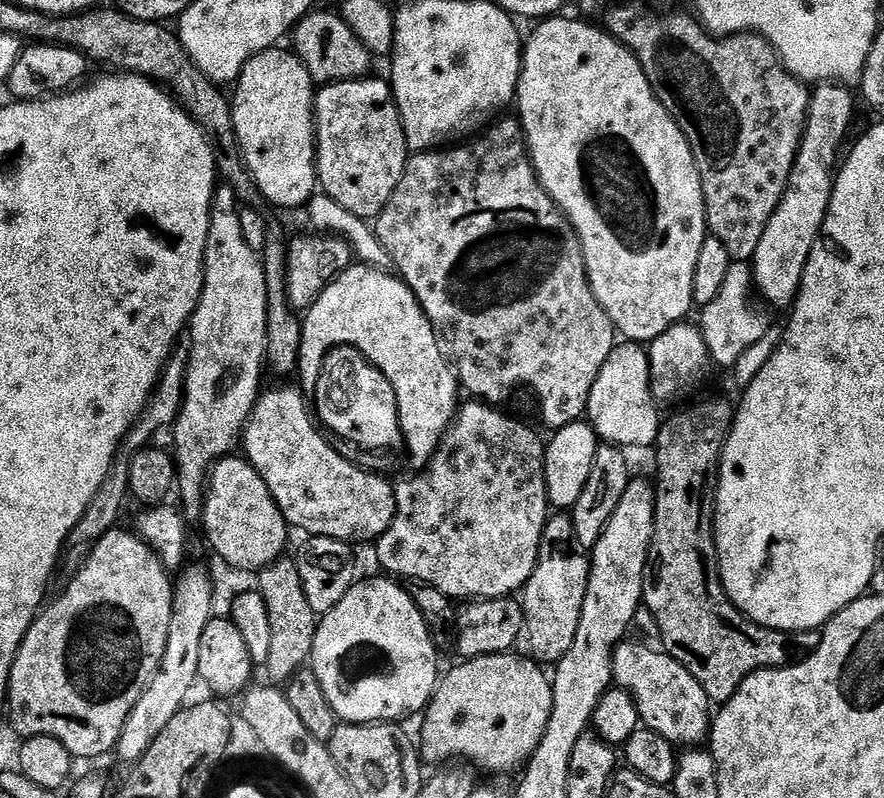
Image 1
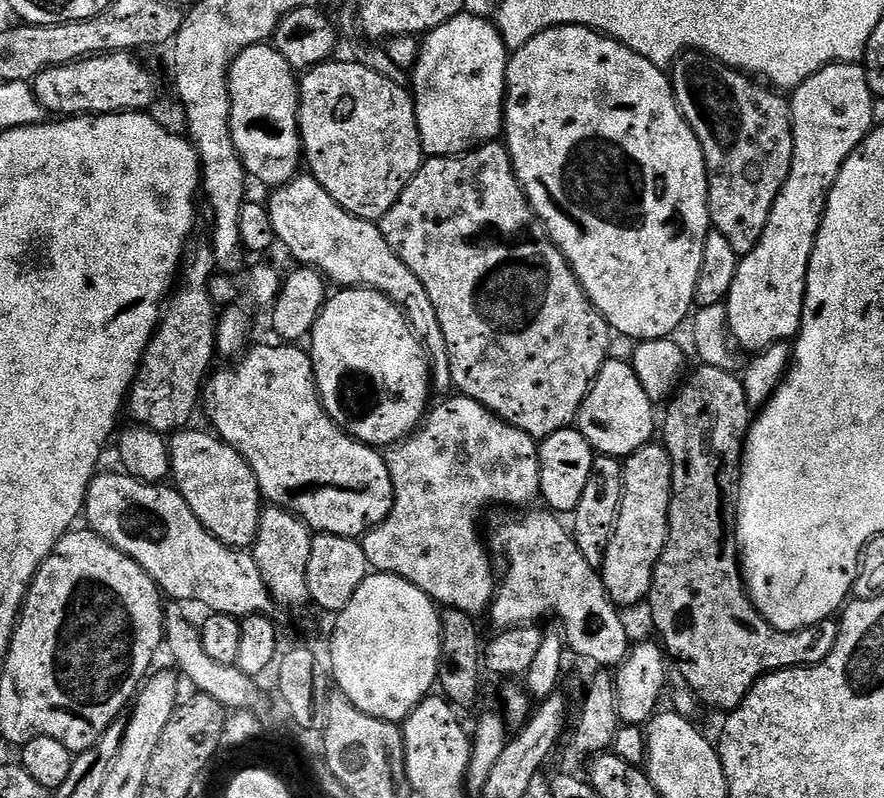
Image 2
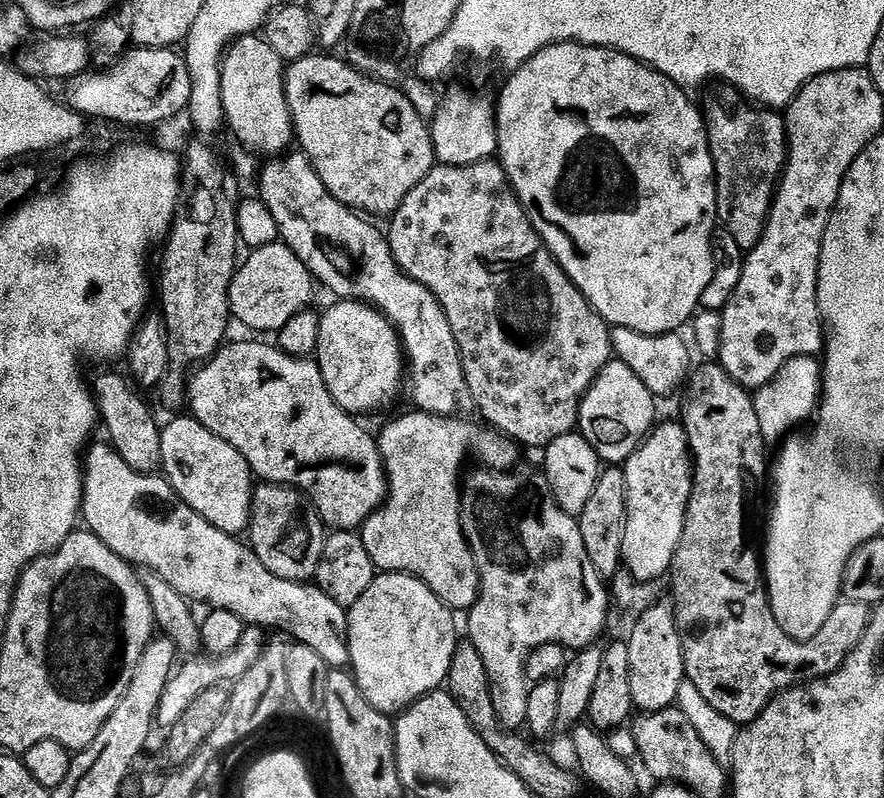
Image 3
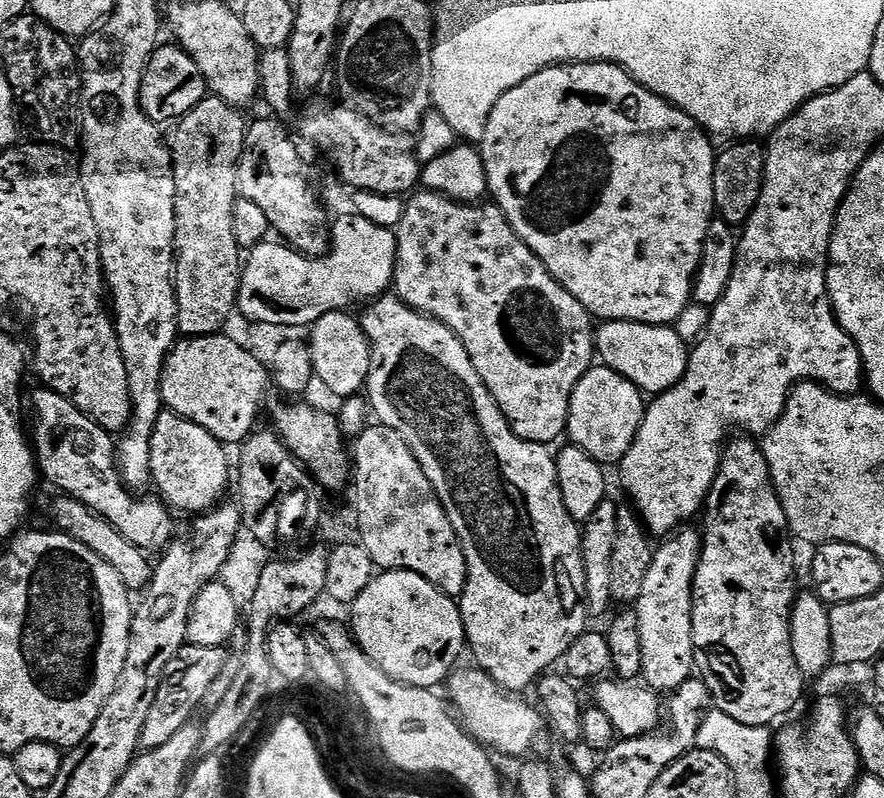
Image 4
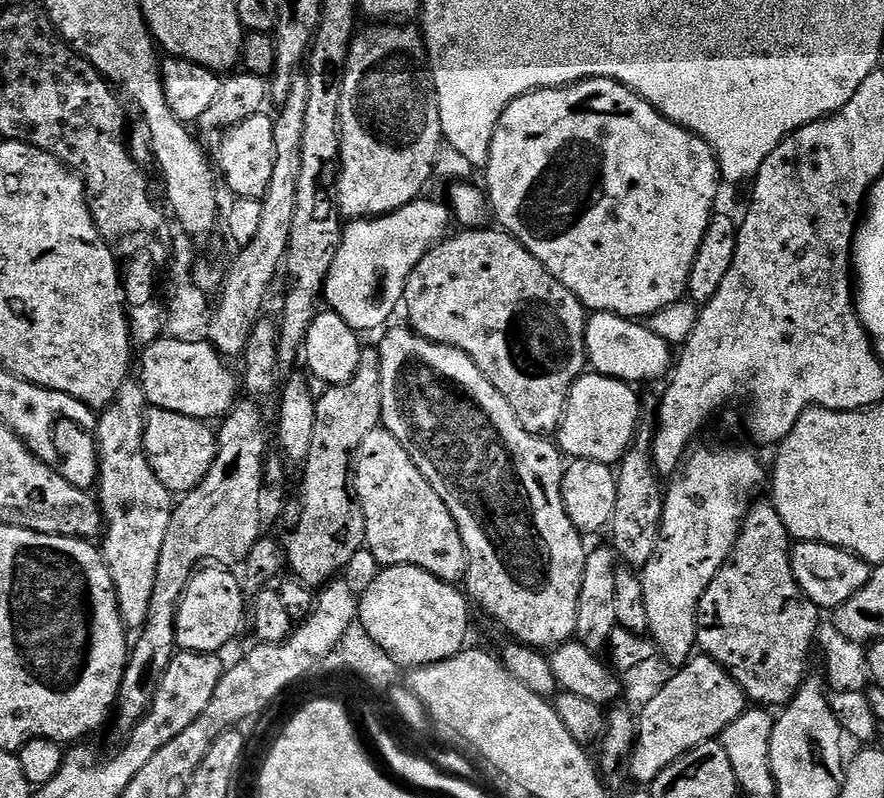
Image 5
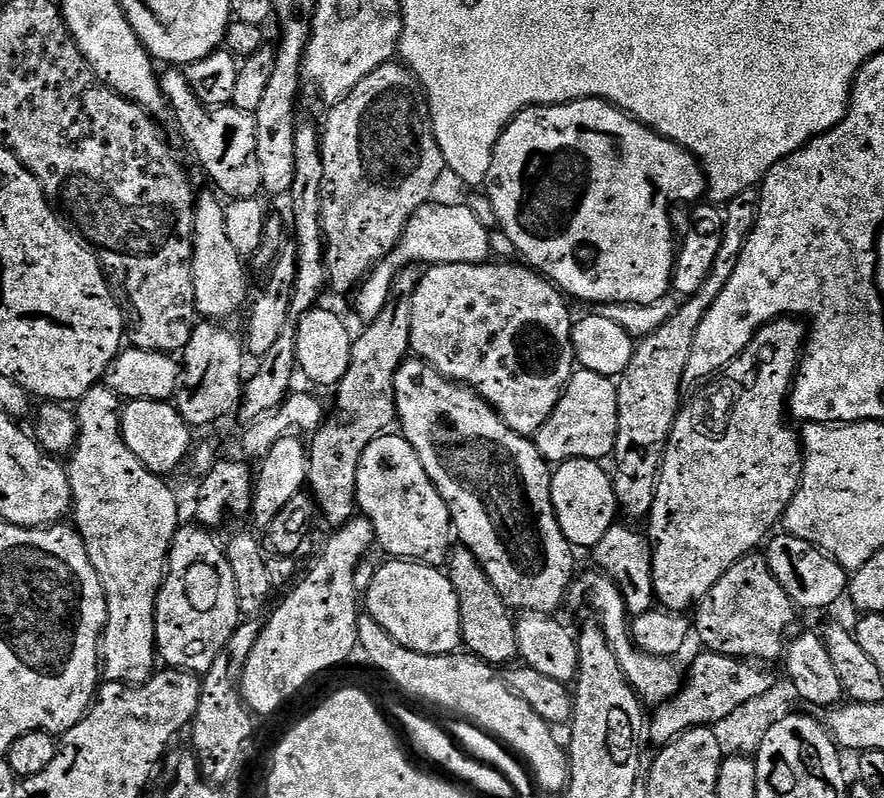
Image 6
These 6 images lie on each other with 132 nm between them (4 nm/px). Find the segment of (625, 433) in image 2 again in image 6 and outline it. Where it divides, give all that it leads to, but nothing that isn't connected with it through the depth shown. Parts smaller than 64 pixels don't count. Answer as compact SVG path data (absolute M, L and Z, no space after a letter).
M583 370L573 371L571 380L560 396L554 414L534 437L536 449L549 465L559 466L566 460L604 462L615 453L618 434L617 385L602 374Z

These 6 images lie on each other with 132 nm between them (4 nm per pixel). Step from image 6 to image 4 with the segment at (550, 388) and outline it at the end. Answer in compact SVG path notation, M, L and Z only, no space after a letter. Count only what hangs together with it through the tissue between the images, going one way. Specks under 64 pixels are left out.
M427 190L417 191L412 198L413 200L405 208L402 208L400 225L394 229L396 233L395 295L399 296L400 300L406 302L411 308L417 308L419 312L425 312L434 320L441 320L463 342L474 362L474 366L478 370L478 374L482 378L482 382L486 386L486 390L490 390L494 402L498 402L502 414L512 425L514 434L518 438L535 444L555 445L555 440L560 435L563 437L567 433L568 407L572 401L574 390L580 379L588 373L588 369L593 367L594 357L597 355L592 313L587 312L582 306L582 302L578 302L578 298L574 298L574 294L570 294L570 290L566 290L552 277L548 267L534 255L530 250L530 246L526 246L526 242L522 242L522 238L518 238L518 234L512 229L510 222L502 214L502 210L496 207L495 203L461 204L459 200L451 200L451 198L442 195L440 192L429 192Z

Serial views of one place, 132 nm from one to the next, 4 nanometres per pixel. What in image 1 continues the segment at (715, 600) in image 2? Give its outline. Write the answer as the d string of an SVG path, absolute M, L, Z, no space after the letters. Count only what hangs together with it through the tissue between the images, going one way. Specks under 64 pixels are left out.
M704 400L701 404L696 404L693 408L688 408L685 412L680 412L677 416L672 416L663 421L660 425L660 433L656 436L654 453L656 452L656 521L654 522L654 534L648 547L648 571L644 574L644 598L643 607L648 608L650 615L656 619L656 628L660 631L660 640L664 643L663 651L667 655L675 658L690 674L700 683L702 690L706 690L709 701L723 702L738 690L740 683L749 676L751 672L759 672L762 668L782 668L793 658L801 655L800 648L811 650L816 647L818 640L812 634L800 634L795 638L790 632L775 632L772 628L763 628L739 612L739 610L728 601L728 596L724 593L724 586L720 583L720 570L718 567L718 557L716 555L716 533L714 531L714 509L716 507L716 481L720 478L720 452L724 449L724 439L728 436L732 428L732 417L734 415L733 405L728 405L724 400Z

